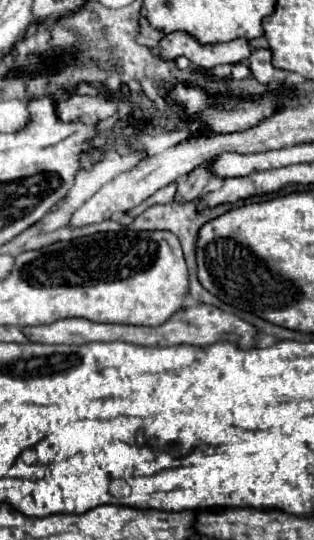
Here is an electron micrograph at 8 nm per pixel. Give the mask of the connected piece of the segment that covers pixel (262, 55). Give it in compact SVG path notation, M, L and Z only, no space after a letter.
M254 49L252 55L248 57L248 67L252 71L252 77L264 85L272 85L272 83L284 83L286 79L286 71L276 69L270 63L270 51L268 49Z

